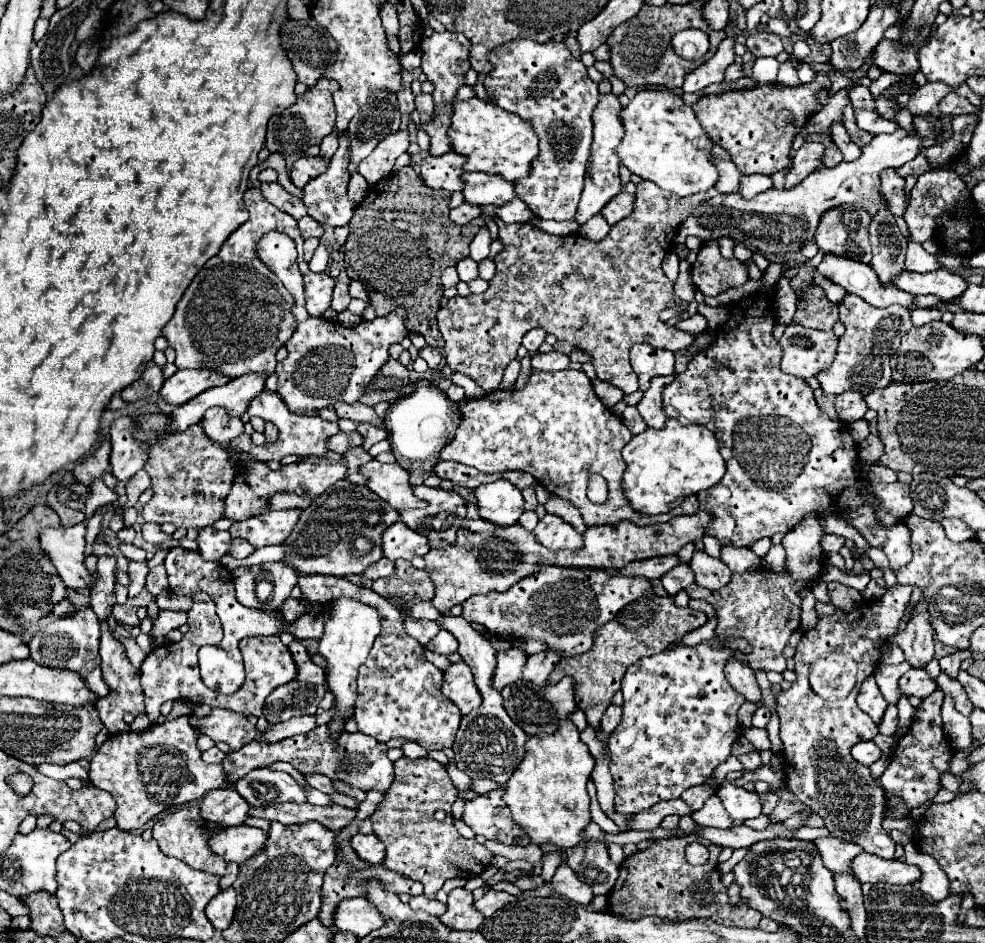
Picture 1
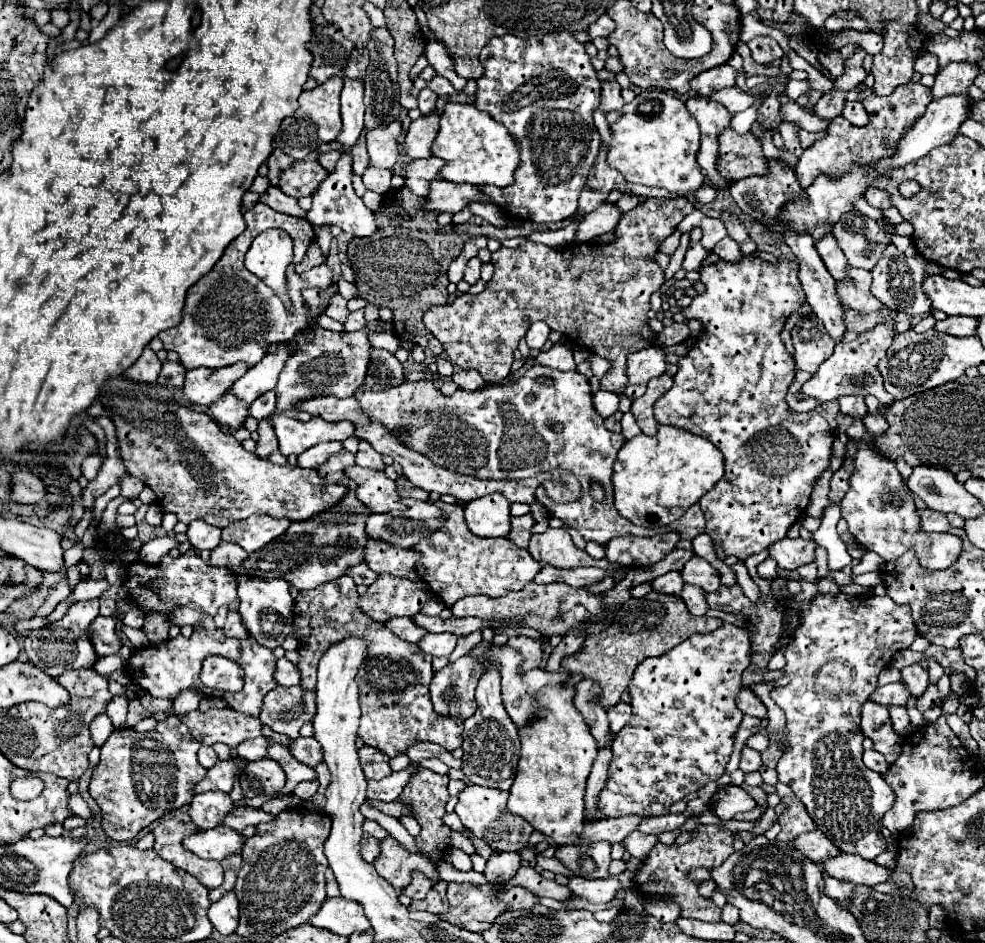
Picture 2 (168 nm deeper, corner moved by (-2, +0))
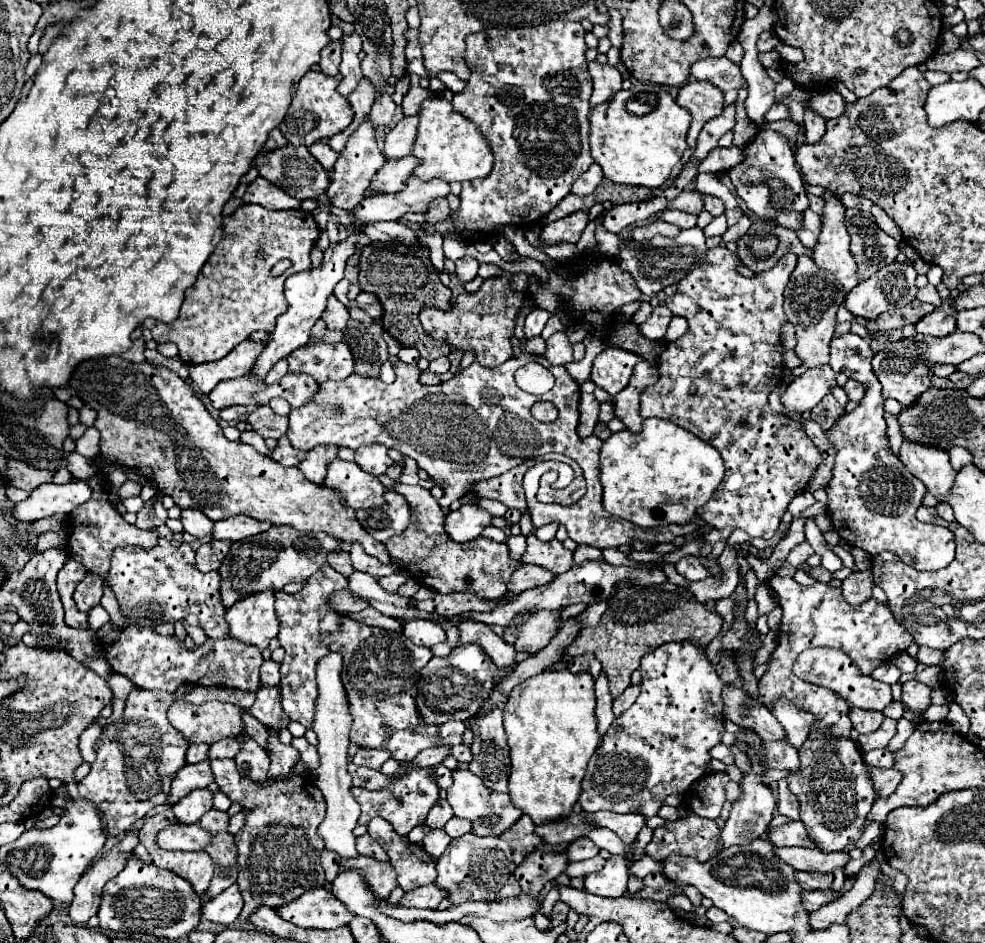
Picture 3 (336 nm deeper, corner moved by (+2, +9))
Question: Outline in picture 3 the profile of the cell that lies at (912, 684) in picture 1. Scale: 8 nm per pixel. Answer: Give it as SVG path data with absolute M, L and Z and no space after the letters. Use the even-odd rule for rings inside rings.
M810 648L804 650L796 664L794 664L794 674L798 678L802 678L804 682L810 684L818 684L824 686L828 690L832 690L834 694L838 694L840 698L844 698L848 702L848 706L852 708L862 708L862 710L884 710L890 702L892 702L892 692L890 692L890 684L878 682L872 676L864 676L860 674L860 670L856 666L852 666L850 658L846 654L842 654L842 650L830 650L830 648Z

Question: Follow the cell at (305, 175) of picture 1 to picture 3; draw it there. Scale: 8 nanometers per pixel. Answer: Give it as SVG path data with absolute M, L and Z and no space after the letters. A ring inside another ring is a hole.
M282 146L282 148L276 148L272 152L260 152L254 162L252 162L256 168L258 168L258 174L262 178L266 178L270 184L282 188L286 194L298 198L298 200L306 200L306 198L314 198L314 196L320 196L326 192L326 186L330 184L330 178L328 178L328 172L322 170L322 166L318 166L318 160L308 152L306 146Z

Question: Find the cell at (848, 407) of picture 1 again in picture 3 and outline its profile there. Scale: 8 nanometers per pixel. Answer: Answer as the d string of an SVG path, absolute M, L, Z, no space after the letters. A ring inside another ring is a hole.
M848 380L846 386L844 386L844 390L846 390L846 394L848 394L850 400L858 400L858 402L860 402L860 398L864 398L864 394L866 394L866 388L864 388L860 382L854 382L854 380Z

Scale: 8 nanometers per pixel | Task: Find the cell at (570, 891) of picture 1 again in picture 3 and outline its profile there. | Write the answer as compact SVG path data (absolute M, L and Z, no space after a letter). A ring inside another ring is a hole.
M612 856L606 860L606 866L600 872L586 876L586 892L604 896L604 898L620 898L626 892L628 884L628 862L624 856Z

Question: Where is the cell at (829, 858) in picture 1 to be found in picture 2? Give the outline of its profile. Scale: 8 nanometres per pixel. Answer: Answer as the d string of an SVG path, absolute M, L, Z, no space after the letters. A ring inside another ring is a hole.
M812 831L812 833L804 833L798 835L794 845L814 863L822 865L824 859L832 857L832 855L840 855L838 847L834 847L834 843L822 833L822 831Z

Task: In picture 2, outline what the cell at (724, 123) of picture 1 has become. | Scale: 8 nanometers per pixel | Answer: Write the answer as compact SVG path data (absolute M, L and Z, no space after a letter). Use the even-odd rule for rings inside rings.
M728 127L718 135L718 141L720 141L718 171L730 183L750 175L766 175L768 159L764 157L760 139L752 131L738 135L736 131L732 131L732 127Z

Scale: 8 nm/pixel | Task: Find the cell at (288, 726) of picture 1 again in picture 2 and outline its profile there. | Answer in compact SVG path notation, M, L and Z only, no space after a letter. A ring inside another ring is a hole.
M260 735L252 741L246 741L242 745L236 747L236 755L242 755L250 761L256 761L256 759L264 759L268 755L268 745L270 745L272 737L266 737L266 735Z

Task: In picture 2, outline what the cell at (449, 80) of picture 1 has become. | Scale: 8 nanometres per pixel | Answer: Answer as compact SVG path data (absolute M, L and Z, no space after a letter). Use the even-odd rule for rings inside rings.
M434 111L426 117L422 115L416 121L412 121L406 135L406 153L412 159L430 157L430 145L434 143L434 135L438 133L438 119L440 119L440 113Z

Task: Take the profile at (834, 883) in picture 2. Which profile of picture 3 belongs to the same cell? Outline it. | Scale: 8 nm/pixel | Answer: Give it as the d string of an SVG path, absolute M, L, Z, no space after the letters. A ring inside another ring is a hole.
M796 872L794 878L798 878L800 886L804 890L830 890L834 876L830 872L820 874L820 872Z

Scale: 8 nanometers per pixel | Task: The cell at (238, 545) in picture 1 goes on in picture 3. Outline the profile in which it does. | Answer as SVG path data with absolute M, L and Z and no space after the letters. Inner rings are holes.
M212 540L210 544L202 544L198 550L196 550L196 566L198 570L202 572L210 572L210 570L218 570L224 556L228 554L228 548L230 548L230 540Z

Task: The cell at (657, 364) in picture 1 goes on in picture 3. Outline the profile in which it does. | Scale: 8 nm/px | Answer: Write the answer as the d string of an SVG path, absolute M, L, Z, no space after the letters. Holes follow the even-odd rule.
M606 348L592 362L590 382L594 382L598 388L604 388L610 396L614 396L628 386L632 370L640 360L642 358L632 352L620 348Z

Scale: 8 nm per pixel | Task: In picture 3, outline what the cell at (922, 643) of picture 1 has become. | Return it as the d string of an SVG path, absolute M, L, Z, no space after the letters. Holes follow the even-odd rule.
M906 682L902 686L902 706L910 712L926 712L930 706L932 690L920 682Z

